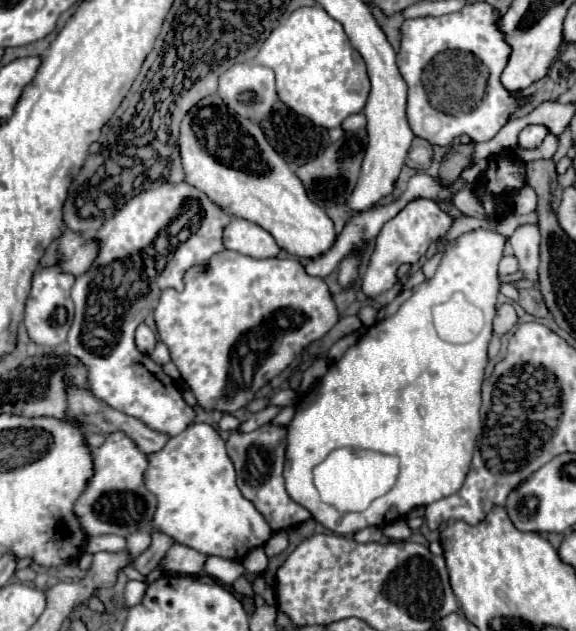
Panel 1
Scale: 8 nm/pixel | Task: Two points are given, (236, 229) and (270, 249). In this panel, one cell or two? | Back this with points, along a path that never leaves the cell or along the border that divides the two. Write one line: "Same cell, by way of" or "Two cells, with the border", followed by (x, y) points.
Same cell, by way of (246, 246)

